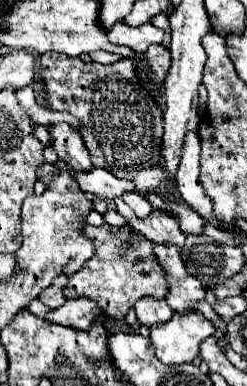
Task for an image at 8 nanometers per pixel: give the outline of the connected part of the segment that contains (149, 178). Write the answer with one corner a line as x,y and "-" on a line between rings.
153,166
147,170
141,170
133,182
135,182
135,190
139,192
157,192
157,188
161,186
161,182
165,180
165,170
161,170
161,166

